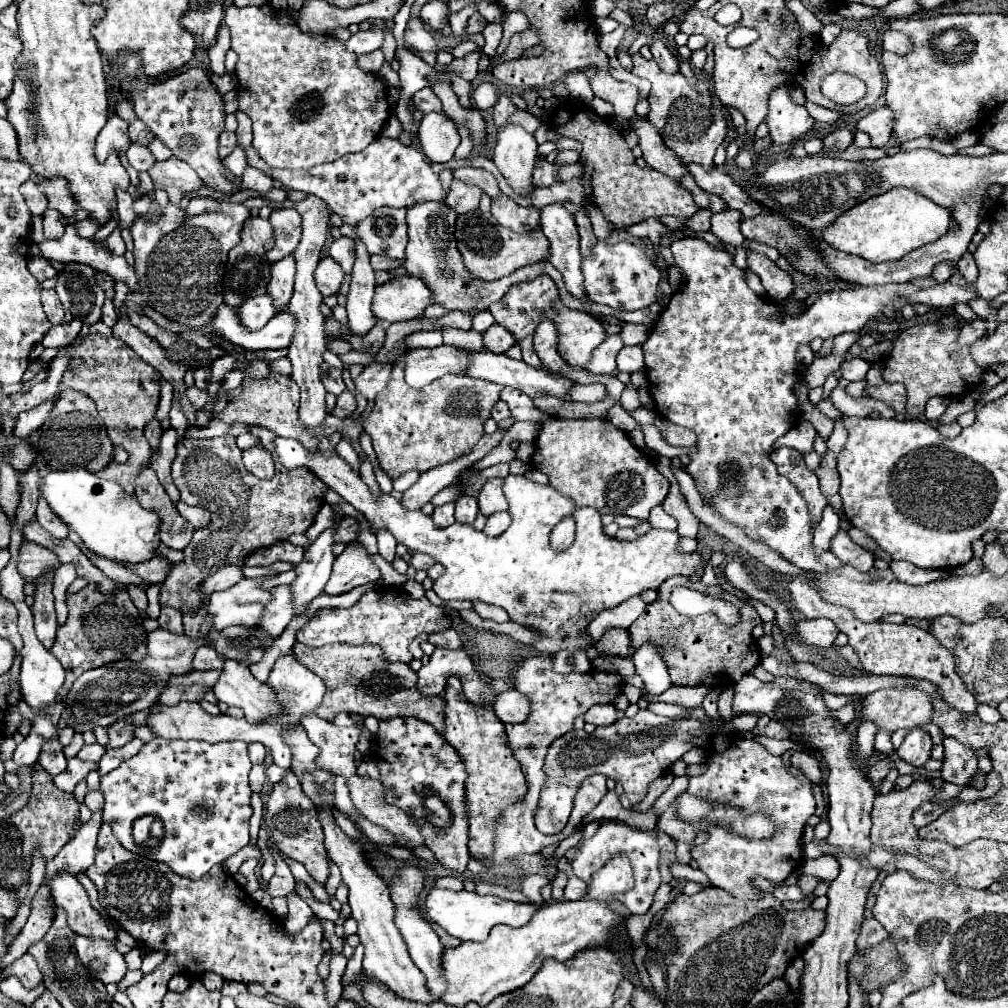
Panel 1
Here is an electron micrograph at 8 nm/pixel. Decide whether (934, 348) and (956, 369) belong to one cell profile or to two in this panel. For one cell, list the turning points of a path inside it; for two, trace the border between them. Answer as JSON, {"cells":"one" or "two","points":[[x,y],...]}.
{"cells":"one","points":[[943,362]]}

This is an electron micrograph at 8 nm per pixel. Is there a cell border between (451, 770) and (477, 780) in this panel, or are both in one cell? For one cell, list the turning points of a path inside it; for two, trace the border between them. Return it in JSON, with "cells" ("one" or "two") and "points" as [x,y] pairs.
{"cells":"two","points":[[442,734],[444,739],[457,751],[459,758],[462,758],[463,766],[465,766],[467,771],[465,792],[469,834]]}

